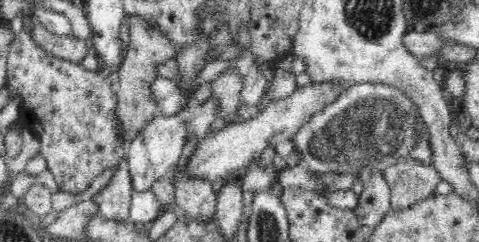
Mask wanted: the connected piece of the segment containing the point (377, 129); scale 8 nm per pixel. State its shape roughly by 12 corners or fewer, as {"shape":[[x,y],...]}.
{"shape":[[366,81],[291,141],[315,174],[365,179],[409,157],[418,104]]}

